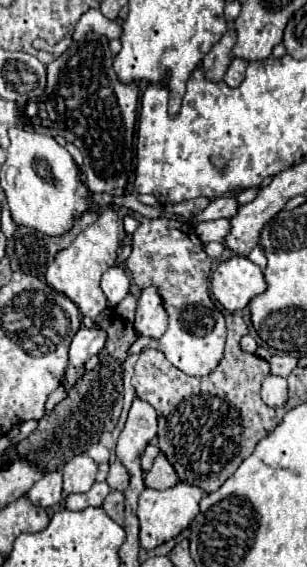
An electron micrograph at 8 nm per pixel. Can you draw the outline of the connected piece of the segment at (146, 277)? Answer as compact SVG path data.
M131 213L141 225L133 233L133 251L125 261L135 285L145 289L155 285L169 313L169 327L157 341L157 349L183 373L193 377L209 375L223 359L225 351L225 317L209 297L211 259L203 251L193 225L165 217L145 219Z

